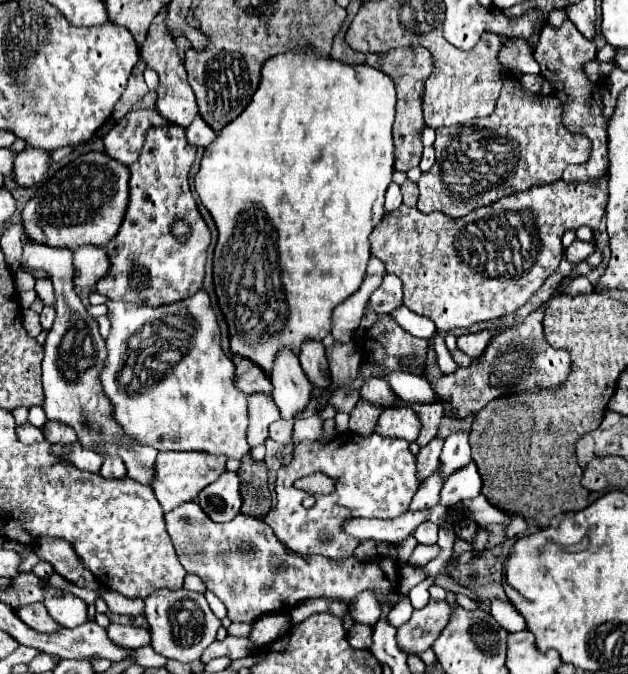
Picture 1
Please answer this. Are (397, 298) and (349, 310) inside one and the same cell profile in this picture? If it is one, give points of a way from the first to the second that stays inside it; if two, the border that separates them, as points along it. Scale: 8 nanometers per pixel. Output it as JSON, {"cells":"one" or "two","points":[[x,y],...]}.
{"cells":"two","points":[[367,306],[371,294],[381,285],[383,277]]}

